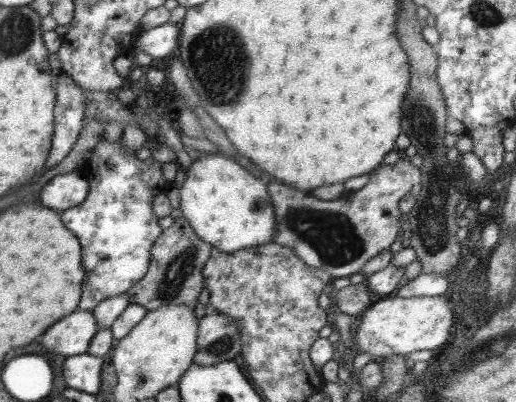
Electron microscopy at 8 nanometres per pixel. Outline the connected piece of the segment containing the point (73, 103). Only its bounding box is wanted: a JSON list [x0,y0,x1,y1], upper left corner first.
[45,72,85,170]

